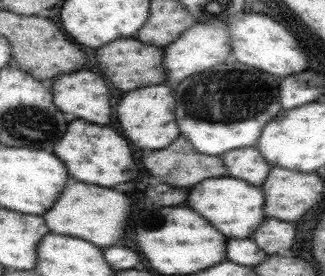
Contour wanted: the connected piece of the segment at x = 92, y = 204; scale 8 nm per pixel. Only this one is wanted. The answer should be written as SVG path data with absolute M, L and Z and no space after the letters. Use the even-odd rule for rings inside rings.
M75 182L69 184L69 192L61 196L61 204L53 208L53 212L45 214L45 220L53 224L53 232L61 232L67 236L85 236L85 240L93 240L93 244L99 246L117 246L121 240L127 238L127 216L131 214L133 200L127 198L127 194L95 186L95 184L83 184Z

